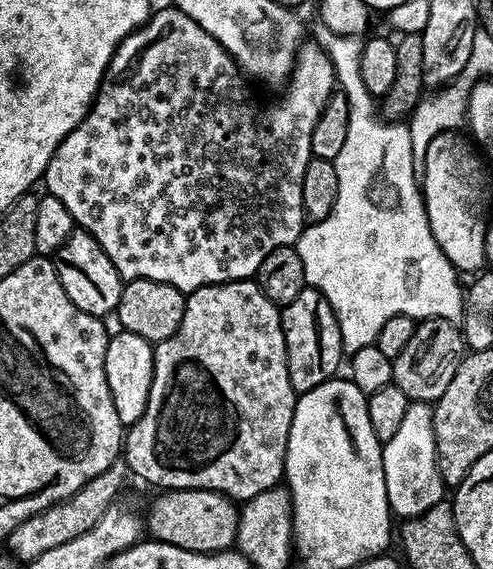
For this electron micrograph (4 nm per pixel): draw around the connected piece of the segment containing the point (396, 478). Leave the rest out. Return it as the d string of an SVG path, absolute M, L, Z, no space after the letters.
M425 402L408 405L393 440L383 443L383 467L385 468L385 488L396 519L406 520L429 512L433 504L444 501L445 483L439 474L439 457L435 448L432 407Z

